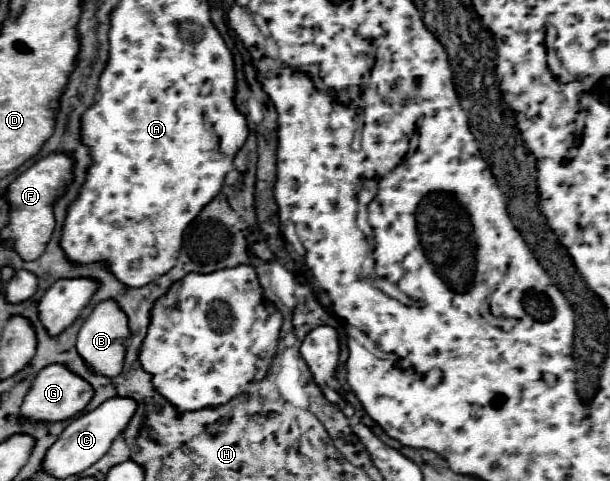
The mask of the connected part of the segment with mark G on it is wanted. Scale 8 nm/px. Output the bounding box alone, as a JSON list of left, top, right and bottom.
[19,365,93,423]

